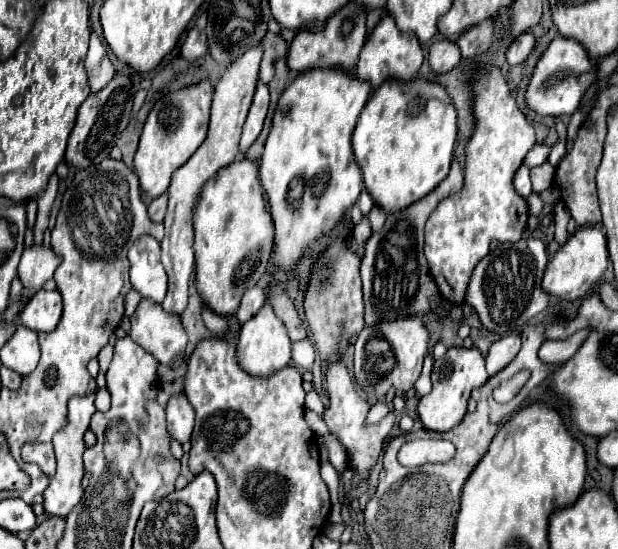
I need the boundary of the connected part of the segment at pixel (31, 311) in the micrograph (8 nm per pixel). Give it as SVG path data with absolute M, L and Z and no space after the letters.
M41 289L29 299L29 303L19 313L19 323L29 329L35 329L37 333L53 331L61 319L61 311L61 293L57 289Z

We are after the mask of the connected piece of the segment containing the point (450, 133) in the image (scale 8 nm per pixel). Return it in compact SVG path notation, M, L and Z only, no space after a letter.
M421 77L413 79L411 83L385 81L369 97L353 131L353 151L363 171L365 187L375 205L379 205L385 213L395 213L407 209L411 203L423 199L429 191L433 191L449 173L455 139L457 139L457 113L447 91L439 83L429 83Z

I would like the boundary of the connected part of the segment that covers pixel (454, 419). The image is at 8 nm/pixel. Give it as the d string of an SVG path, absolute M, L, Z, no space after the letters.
M449 347L447 353L435 361L431 379L433 379L433 391L419 399L417 411L419 411L421 423L427 429L443 433L443 431L453 429L463 419L463 415L467 413L467 401L471 397L471 391L489 379L485 371L485 357L481 355L477 347L469 347L469 349Z

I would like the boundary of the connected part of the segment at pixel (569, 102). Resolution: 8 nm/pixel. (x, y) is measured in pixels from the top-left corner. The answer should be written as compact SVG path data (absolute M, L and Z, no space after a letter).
M555 35L555 39L543 51L543 55L539 57L533 69L531 81L525 91L525 103L529 109L533 109L539 115L553 115L553 117L573 115L579 109L579 101L583 93L593 85L595 77L597 77L597 71L585 47L581 47L579 41L575 39Z

